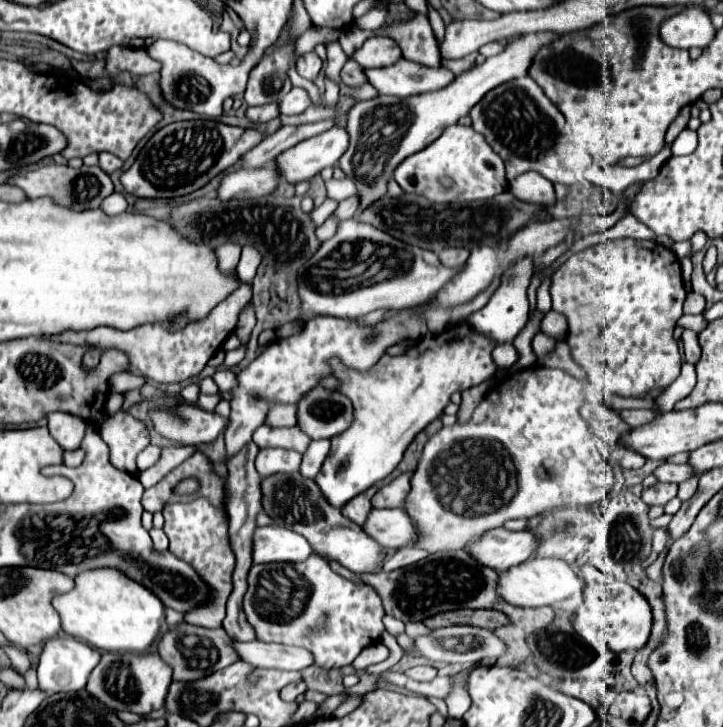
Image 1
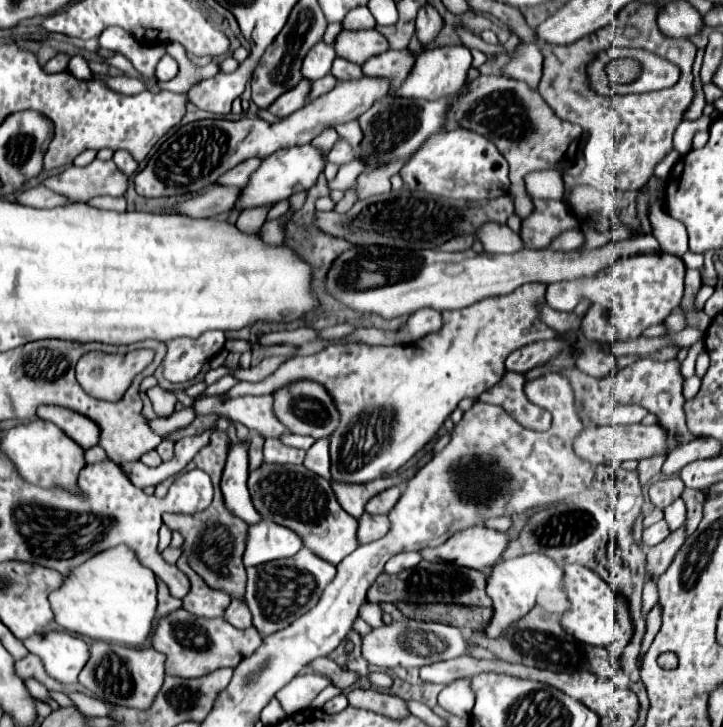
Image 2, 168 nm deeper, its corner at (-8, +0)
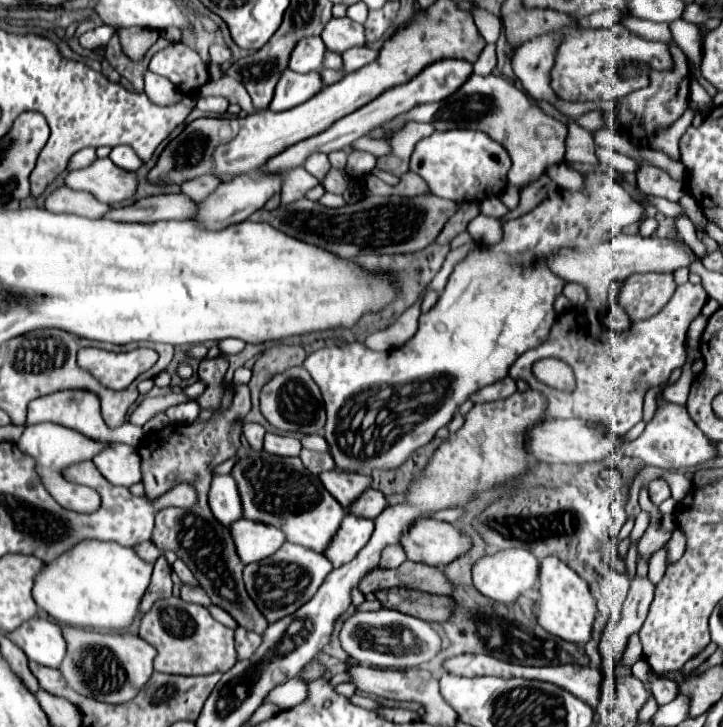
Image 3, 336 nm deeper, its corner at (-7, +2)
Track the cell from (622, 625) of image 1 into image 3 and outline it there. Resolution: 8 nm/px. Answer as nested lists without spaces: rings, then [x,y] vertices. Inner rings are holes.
[[[546,557],[540,565],[540,601],[538,601],[538,623],[546,627],[552,635],[558,635],[572,643],[588,643],[592,639],[592,629],[596,621],[596,597],[590,591],[590,585],[564,561],[558,557]]]

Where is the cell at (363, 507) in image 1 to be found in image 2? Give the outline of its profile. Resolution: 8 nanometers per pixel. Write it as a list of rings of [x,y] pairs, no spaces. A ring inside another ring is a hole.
[[[383,477],[383,479],[375,479],[369,481],[367,485],[343,485],[339,481],[331,481],[333,489],[335,489],[335,497],[339,499],[339,505],[353,517],[359,517],[365,511],[365,505],[371,497],[375,497],[377,493],[393,487],[393,485],[401,485],[401,477]]]

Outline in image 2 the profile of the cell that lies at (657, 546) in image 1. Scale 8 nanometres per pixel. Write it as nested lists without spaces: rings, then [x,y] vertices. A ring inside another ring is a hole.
[[[647,579],[643,587],[643,619],[647,619],[647,613],[655,605],[657,605],[657,583],[653,579]]]

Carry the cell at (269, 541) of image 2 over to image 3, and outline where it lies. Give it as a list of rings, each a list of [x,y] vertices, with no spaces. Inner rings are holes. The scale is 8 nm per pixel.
[[[238,519],[238,523],[230,525],[230,531],[244,565],[274,555],[274,551],[286,543],[286,535],[278,527],[270,527],[260,521]]]

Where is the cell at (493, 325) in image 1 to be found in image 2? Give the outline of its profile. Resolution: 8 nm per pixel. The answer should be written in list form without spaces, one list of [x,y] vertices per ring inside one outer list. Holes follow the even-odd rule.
[[[483,225],[475,237],[481,241],[487,253],[515,253],[523,249],[523,241],[507,225]]]

